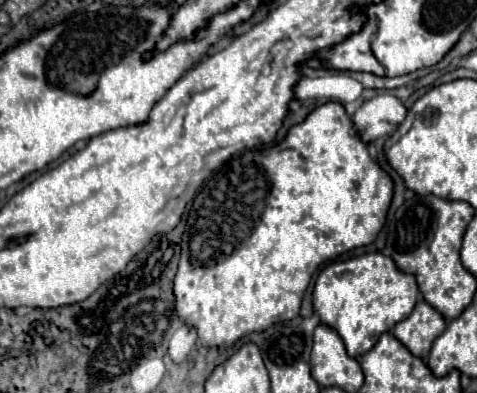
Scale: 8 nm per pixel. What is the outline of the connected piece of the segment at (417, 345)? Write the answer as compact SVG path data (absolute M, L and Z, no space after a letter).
M422 299L404 321L396 323L392 335L398 337L412 355L426 361L434 339L444 331L444 327L446 319Z

